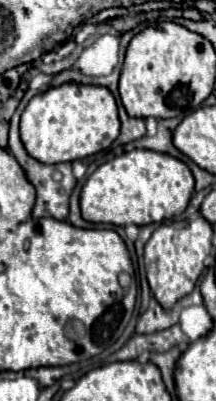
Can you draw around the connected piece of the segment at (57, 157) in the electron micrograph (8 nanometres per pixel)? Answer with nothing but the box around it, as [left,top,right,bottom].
[21,83,119,163]

